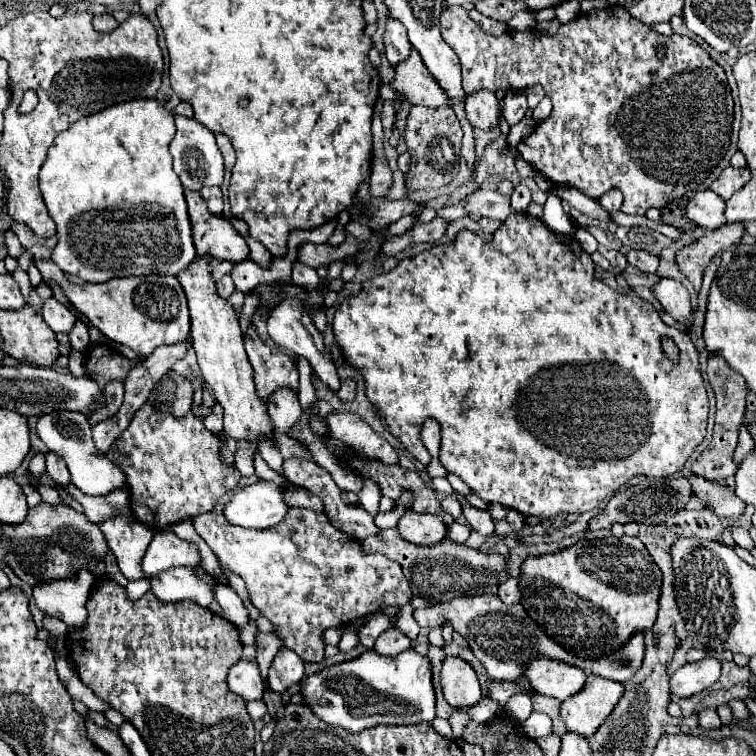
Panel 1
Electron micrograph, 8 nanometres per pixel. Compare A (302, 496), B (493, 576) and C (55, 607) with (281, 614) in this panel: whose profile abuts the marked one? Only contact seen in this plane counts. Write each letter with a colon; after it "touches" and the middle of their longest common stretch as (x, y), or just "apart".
A: touches (308, 508)
B: touches (389, 559)
C: apart

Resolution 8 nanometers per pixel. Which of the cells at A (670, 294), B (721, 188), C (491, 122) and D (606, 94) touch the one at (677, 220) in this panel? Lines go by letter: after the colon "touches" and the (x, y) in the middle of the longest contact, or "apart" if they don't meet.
A: apart
B: apart
C: apart
D: touches (674, 199)

